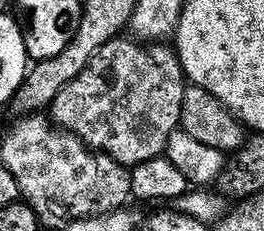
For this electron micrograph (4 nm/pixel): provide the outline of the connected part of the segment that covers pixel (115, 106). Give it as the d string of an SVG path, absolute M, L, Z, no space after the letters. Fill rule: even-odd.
M119 37L110 43L103 43L97 49L94 59L75 75L74 80L62 90L52 104L52 118L57 126L77 135L83 143L89 139L106 139L106 147L101 154L122 164L127 169L139 167L144 161L152 161L165 156L168 141L179 130L182 121L184 93L188 83L184 78L182 64L177 54L166 45L154 45L149 51L141 42L133 38Z

